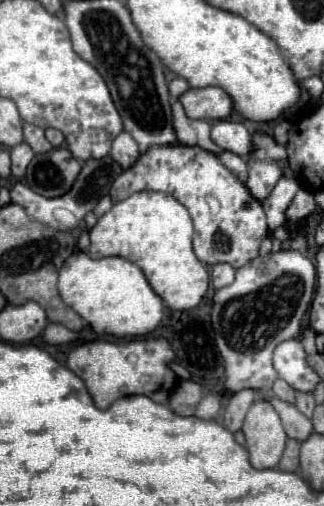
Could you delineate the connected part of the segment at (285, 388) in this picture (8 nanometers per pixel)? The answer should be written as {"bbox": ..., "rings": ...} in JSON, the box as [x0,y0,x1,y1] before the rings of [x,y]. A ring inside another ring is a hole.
{"bbox":[273,379,295,403],"rings":[[[277,379],[275,383],[273,383],[273,393],[281,399],[281,401],[287,401],[287,403],[295,403],[295,391],[285,383],[285,381],[281,381],[281,379]]]}

